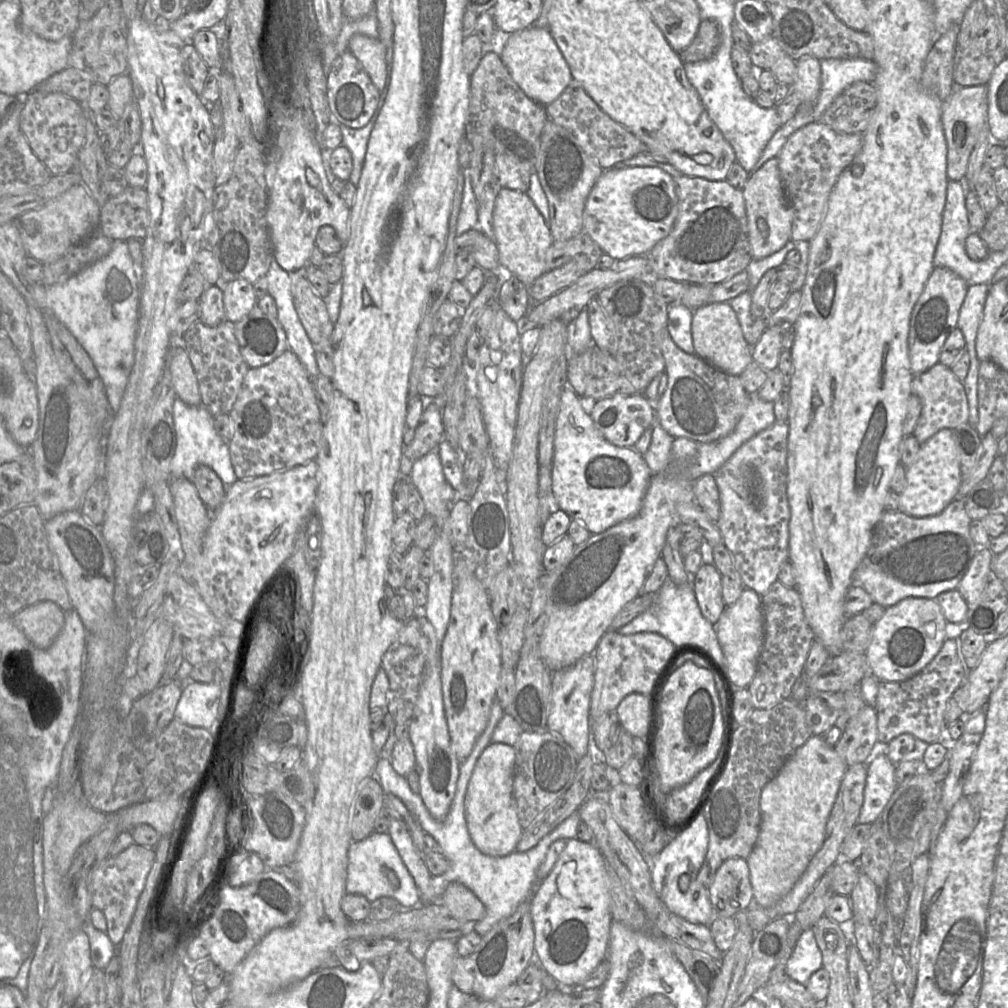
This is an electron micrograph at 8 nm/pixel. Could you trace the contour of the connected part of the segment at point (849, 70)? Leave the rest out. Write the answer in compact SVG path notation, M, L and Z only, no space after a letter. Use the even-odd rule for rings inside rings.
M844 58L844 59L822 59L820 60L821 65L821 87L817 100L810 107L800 107L794 117L784 123L780 128L774 133L774 135L769 140L766 145L760 159L752 169L752 172L749 172L749 175L757 171L765 162L769 159L778 156L784 144L788 138L801 127L812 123L818 122L821 120L821 117L825 110L831 105L834 99L848 86L857 81L864 81L871 83L877 73L877 66L871 60L866 60L863 58Z

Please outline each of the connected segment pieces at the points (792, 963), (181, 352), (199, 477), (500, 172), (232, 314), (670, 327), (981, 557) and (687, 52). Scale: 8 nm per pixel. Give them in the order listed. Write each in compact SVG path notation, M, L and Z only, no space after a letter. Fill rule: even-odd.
M811 929L802 931L785 965L786 975L806 985L812 974L822 967L822 954L813 931Z
M185 347L170 348L167 369L171 374L176 397L191 406L201 405L197 377Z
M199 465L191 478L198 496L210 511L217 510L224 501L227 486L206 465Z
M495 154L496 184L499 188L508 188L527 192L534 165L520 160L514 155Z
M245 279L215 284L223 292L226 320L234 323L246 316L257 304L253 284Z
M680 303L669 304L667 330L674 343L688 354L695 352L691 332L693 314L694 310Z
M980 547L972 563L958 585L958 591L968 605L976 603L992 576L992 562L995 555L989 547Z
M702 20L692 43L679 56L683 63L710 59L721 44L721 32L716 22Z

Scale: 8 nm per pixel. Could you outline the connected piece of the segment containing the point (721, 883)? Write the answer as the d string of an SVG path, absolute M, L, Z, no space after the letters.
M727 859L708 888L708 898L714 914L719 917L735 917L738 912L754 905L747 861Z

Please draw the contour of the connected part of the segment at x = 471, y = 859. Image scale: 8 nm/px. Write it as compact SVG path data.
M495 700L491 705L489 719L484 731L477 738L469 756L461 761L455 795L450 810L442 821L437 821L430 815L421 796L412 792L406 778L395 772L389 757L379 756L374 769L374 774L384 793L395 795L401 799L410 813L419 821L424 832L433 836L439 846L438 849L449 861L450 866L446 873L440 876L432 876L431 878L431 885L436 899L440 899L449 883L460 882L468 887L484 904L486 914L474 924L474 930L480 936L485 935L501 919L512 915L522 902L528 899L531 900L538 883L537 870L543 862L549 846L558 839L568 840L576 838L577 829L581 822L578 813L575 812L553 831L544 836L535 847L525 852L514 851L506 856L494 857L485 855L473 844L465 818L466 790L476 761L482 751L491 743L493 731L503 714L504 710Z

